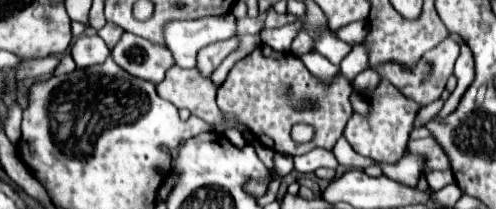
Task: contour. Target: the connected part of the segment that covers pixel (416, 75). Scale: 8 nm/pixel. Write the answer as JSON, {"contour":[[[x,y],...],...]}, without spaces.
{"contour":[[[448,38],[438,44],[438,48],[432,48],[418,68],[410,68],[410,72],[402,72],[402,68],[382,68],[380,76],[400,88],[406,98],[424,108],[440,98],[458,56],[460,46]]]}

